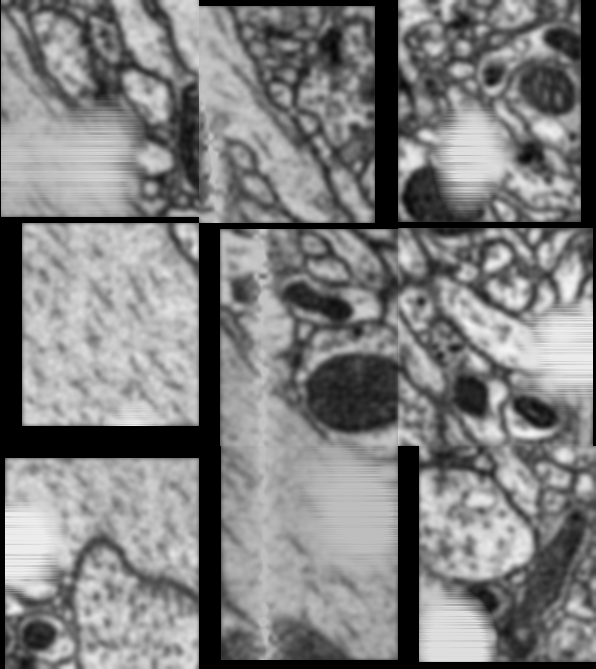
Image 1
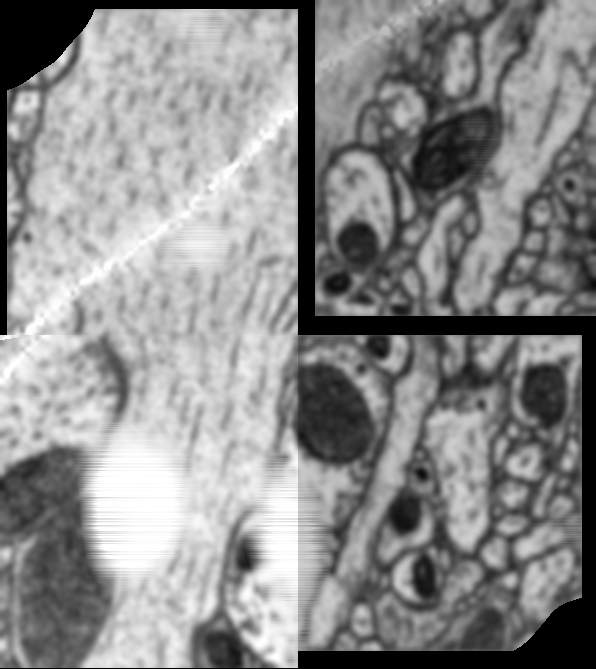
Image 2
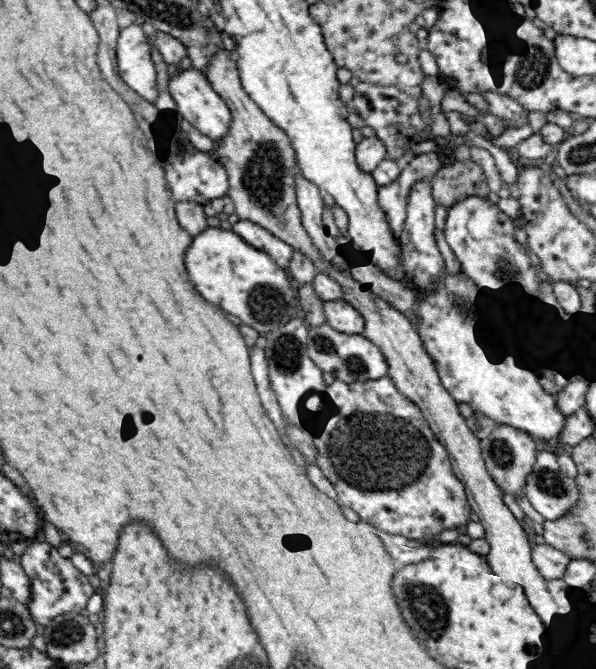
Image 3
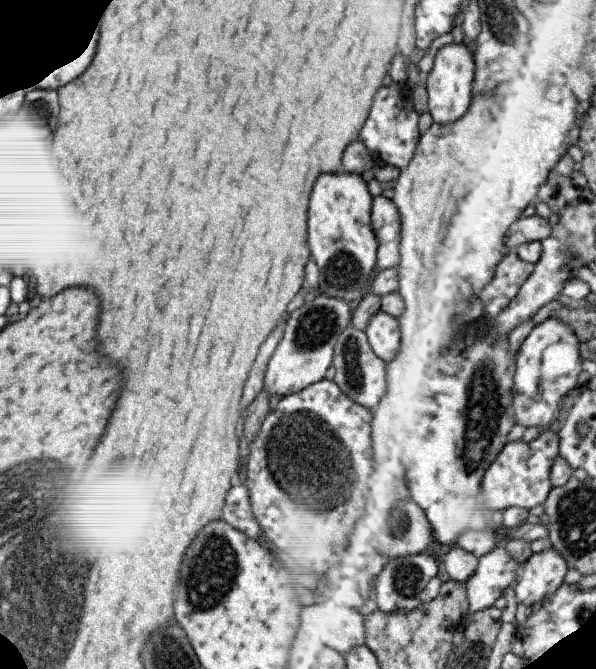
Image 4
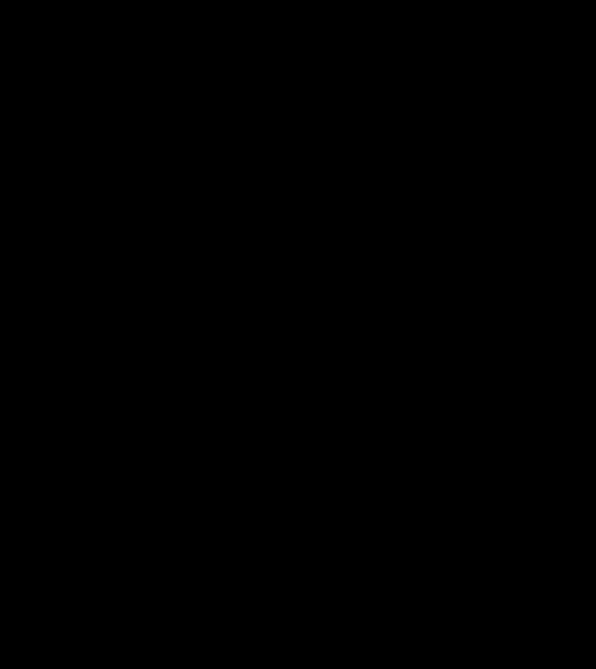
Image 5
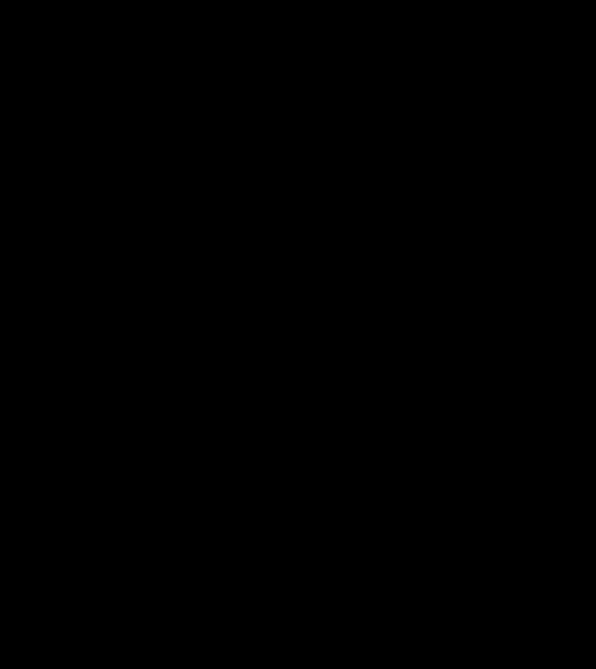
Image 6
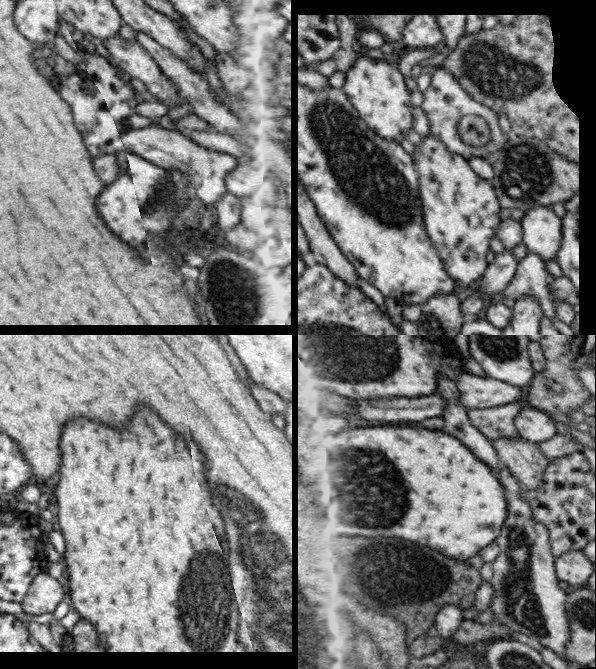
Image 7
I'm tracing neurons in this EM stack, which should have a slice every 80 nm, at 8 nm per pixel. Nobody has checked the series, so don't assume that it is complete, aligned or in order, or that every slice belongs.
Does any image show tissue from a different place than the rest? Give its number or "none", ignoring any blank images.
none

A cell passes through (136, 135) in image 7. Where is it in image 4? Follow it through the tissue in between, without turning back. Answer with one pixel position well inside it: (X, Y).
(385, 221)

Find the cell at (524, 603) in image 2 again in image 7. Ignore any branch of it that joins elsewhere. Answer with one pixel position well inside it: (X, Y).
(542, 229)

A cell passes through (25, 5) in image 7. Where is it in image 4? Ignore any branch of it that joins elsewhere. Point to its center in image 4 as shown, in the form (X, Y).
(434, 13)

